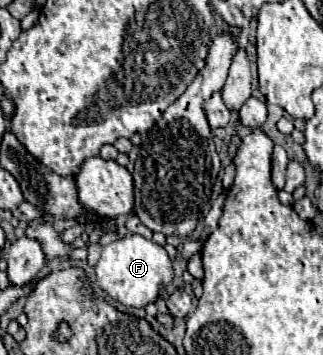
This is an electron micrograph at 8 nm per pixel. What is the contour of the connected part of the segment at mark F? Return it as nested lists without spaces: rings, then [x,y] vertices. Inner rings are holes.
[[[126,235],[102,249],[102,257],[96,263],[96,281],[100,289],[114,301],[126,307],[146,307],[154,303],[160,291],[172,281],[172,263],[164,247],[156,245],[142,235]]]

